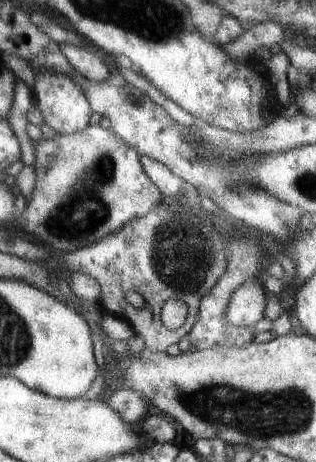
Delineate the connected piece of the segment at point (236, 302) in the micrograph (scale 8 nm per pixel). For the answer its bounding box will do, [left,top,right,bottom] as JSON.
[225,278,268,329]

